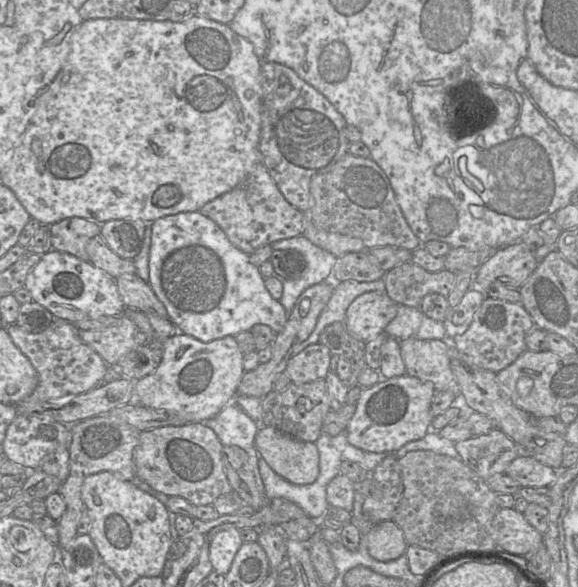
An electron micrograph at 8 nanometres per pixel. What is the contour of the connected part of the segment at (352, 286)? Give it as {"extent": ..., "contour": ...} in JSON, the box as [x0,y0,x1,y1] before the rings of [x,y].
{"extent":[293,278,386,355],"contour":[[[383,278],[375,281],[346,280],[338,283],[333,293],[318,317],[314,330],[309,337],[296,346],[293,355],[298,354],[310,344],[318,343],[323,329],[338,321],[345,321],[346,311],[351,302],[359,295],[369,291],[385,291],[386,286]]]}

